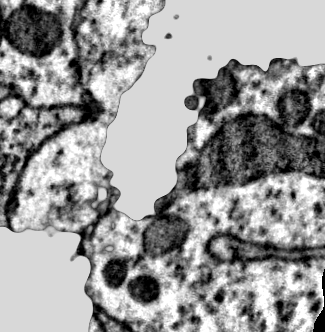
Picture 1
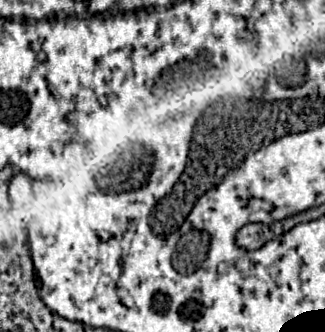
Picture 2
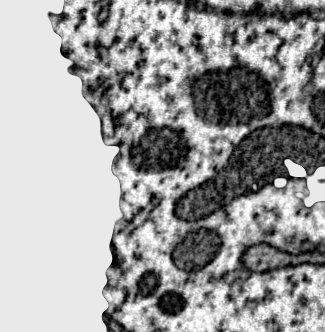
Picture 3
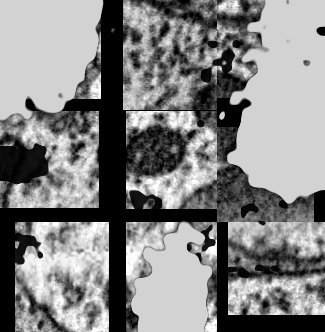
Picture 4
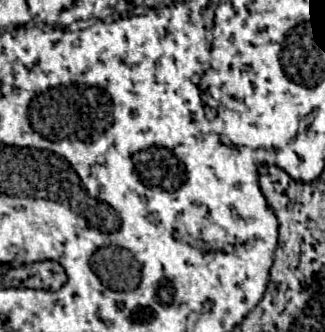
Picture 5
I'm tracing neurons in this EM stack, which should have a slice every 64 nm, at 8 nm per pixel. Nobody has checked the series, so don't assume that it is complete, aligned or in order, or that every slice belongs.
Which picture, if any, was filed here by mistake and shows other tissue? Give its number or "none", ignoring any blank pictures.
none

